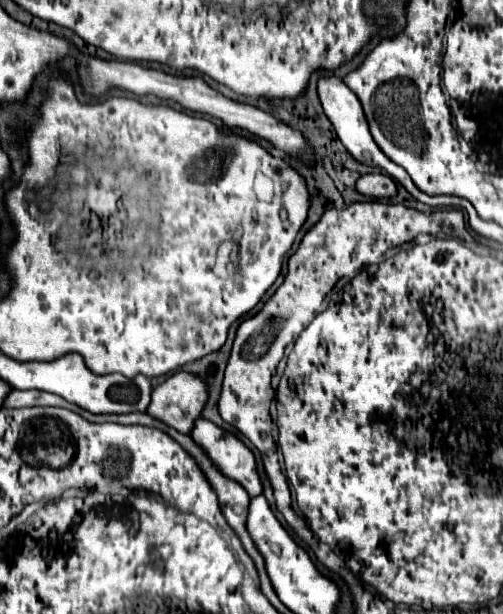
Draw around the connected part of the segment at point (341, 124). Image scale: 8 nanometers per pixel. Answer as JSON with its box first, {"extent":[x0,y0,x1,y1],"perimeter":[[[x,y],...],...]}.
{"extent":[317,76,435,206],"perimeter":[[[335,76],[321,78],[319,84],[317,84],[317,90],[319,90],[319,100],[321,100],[321,104],[323,104],[323,110],[325,110],[327,118],[331,120],[331,124],[335,126],[335,132],[337,132],[339,140],[343,142],[343,146],[349,150],[349,154],[351,154],[355,160],[359,160],[361,164],[371,164],[371,166],[383,168],[389,176],[393,176],[397,182],[401,182],[401,184],[407,188],[407,192],[411,192],[417,200],[421,200],[423,204],[435,206],[435,196],[429,196],[429,194],[421,192],[421,190],[413,184],[413,180],[409,178],[409,174],[407,174],[401,166],[397,166],[393,160],[389,160],[389,158],[381,152],[381,148],[375,144],[375,140],[373,140],[371,132],[369,132],[369,124],[367,124],[367,120],[365,120],[361,102],[359,102],[359,98],[345,86],[343,80],[339,80],[339,78],[335,78]]]}

